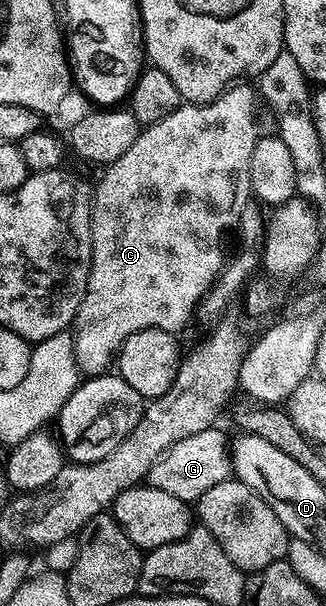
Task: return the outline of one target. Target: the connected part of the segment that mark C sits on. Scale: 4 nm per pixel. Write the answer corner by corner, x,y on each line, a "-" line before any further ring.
233,84
222,91
214,101
199,104
181,104
166,120
158,120
153,126
145,126
140,134
114,160
109,166
103,167
100,183
95,183
92,196
92,267
88,273
88,291
82,300
82,304
76,313
74,323
74,337
72,343
76,352
76,365
80,368
81,375
99,376
113,365
114,355
119,351
127,338
134,332
142,332
151,326
161,328
177,328
193,321
196,305
202,300
206,291
216,283
222,267
225,265
226,257
220,251
220,237
224,229
235,227
236,222
242,216
242,208
250,200
250,160
254,153
254,146
258,137
256,131
256,102
258,104
258,90
255,85
240,86
244,84

